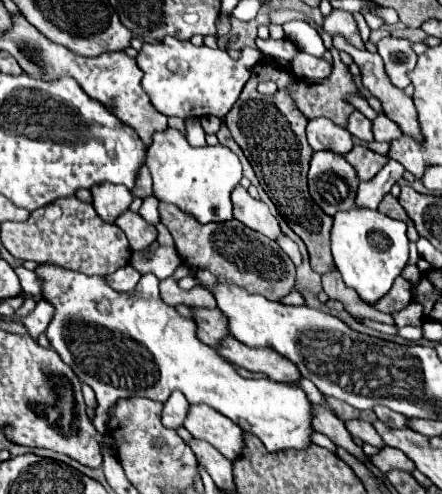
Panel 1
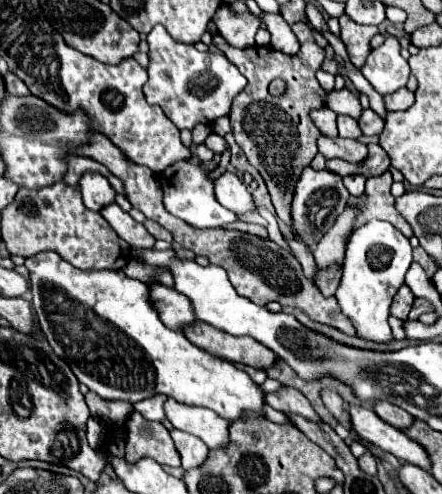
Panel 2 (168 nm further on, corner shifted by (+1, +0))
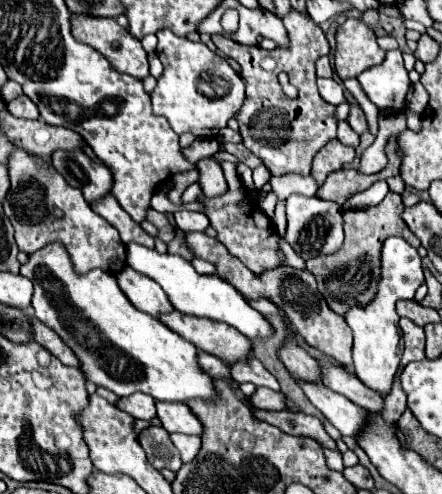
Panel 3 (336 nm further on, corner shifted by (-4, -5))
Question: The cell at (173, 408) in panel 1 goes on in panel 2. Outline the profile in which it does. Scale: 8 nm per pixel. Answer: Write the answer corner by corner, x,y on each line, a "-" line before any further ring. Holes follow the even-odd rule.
155,395
151,399
143,399
139,403
135,403
133,407
149,421
165,421
165,411
163,411
163,405
167,401
167,395

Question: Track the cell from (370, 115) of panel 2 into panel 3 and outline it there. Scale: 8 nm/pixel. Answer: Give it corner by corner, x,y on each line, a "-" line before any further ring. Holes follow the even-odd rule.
352,104
350,106
350,114
346,118
346,122
350,124
350,128
356,132
356,134
362,134
368,130
368,124
366,124
366,118
364,118
364,112
358,104

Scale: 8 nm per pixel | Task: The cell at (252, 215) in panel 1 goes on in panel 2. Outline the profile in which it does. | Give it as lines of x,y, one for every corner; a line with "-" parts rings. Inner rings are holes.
231,171
217,177
217,181
215,181
215,197
225,209
233,211
237,217
257,211
257,205
253,201
253,195
249,193
247,185
243,185
241,179

